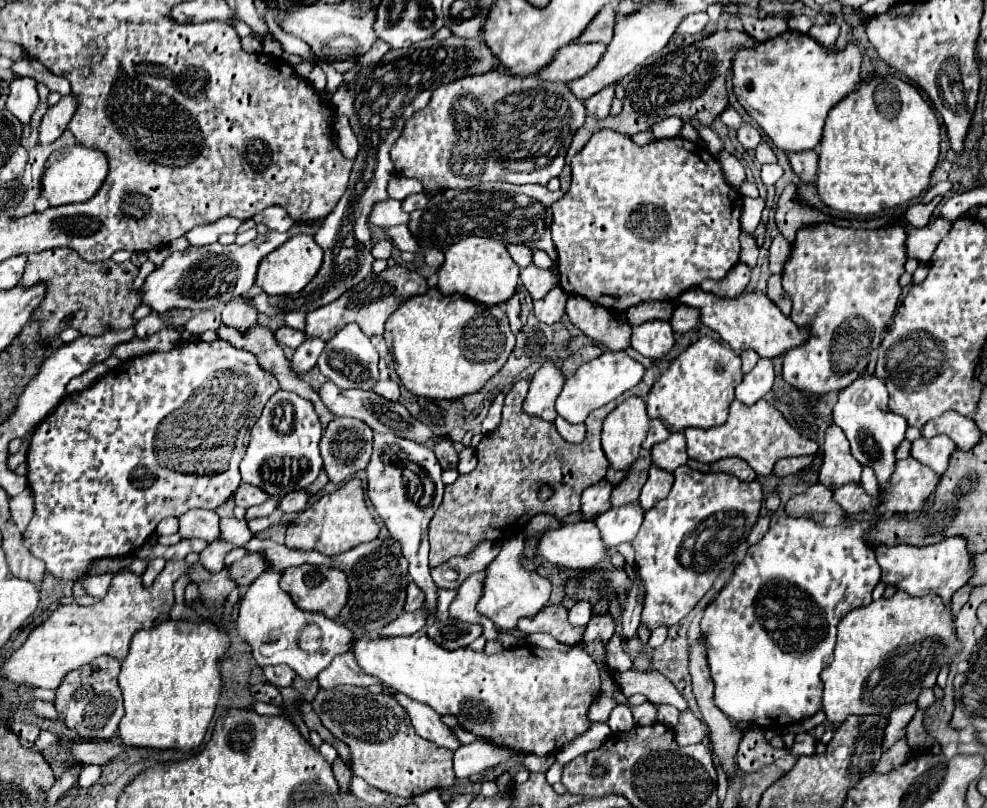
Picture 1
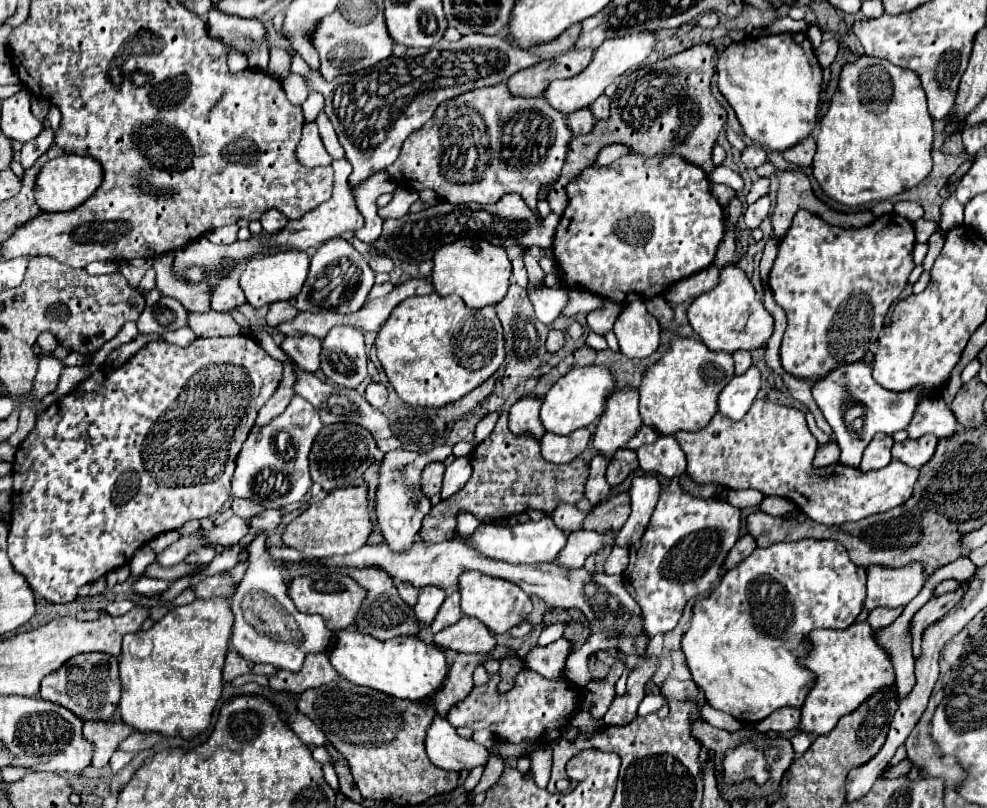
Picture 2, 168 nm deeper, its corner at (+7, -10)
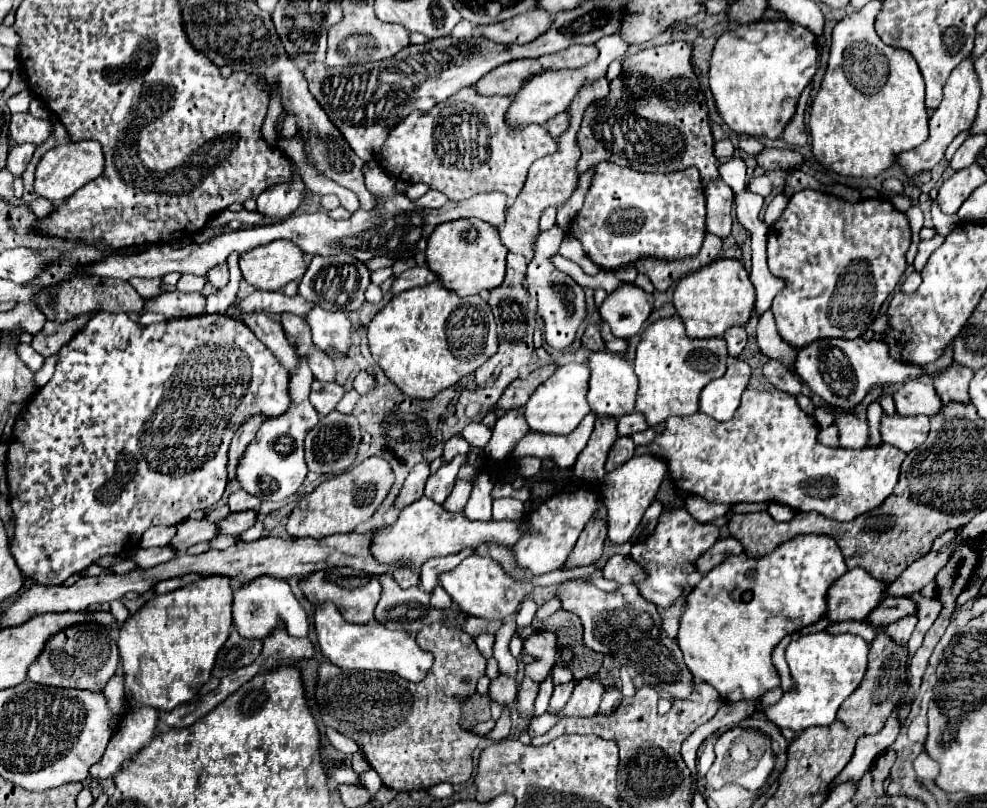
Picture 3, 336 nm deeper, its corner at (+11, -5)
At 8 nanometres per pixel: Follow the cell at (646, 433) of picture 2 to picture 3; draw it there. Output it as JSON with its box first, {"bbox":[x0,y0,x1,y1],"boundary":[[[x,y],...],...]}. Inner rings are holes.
{"bbox":[617,411,649,435],"boundary":[[[637,411],[633,413],[627,413],[625,417],[619,417],[619,423],[617,423],[617,433],[619,435],[633,435],[637,431],[645,431],[645,427],[649,427],[645,423],[645,417]]]}

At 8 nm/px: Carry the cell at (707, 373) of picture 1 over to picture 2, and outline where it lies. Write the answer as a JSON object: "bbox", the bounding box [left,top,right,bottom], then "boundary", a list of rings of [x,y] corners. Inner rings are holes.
{"bbox":[639,338,735,436],"boundary":[[[673,338],[671,350],[663,354],[663,358],[649,366],[643,374],[639,394],[641,394],[641,418],[645,426],[651,426],[661,436],[671,436],[679,430],[697,432],[711,422],[711,416],[717,412],[717,398],[721,390],[731,382],[735,376],[733,372],[733,358],[727,352],[711,352],[701,340],[697,338]]]}

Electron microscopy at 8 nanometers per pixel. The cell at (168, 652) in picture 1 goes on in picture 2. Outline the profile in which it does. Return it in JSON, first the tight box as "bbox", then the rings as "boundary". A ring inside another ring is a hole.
{"bbox":[119,598,233,740],"boundary":[[[225,598],[193,600],[191,604],[169,610],[165,618],[155,622],[149,630],[139,630],[123,638],[123,650],[119,656],[121,670],[121,722],[137,732],[157,732],[161,736],[179,736],[191,740],[203,734],[211,724],[211,714],[221,696],[221,670],[229,646],[233,626],[233,612]]]}

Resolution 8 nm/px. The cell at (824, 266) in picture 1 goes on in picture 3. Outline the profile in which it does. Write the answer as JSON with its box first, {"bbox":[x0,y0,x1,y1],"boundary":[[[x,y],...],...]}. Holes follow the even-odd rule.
{"bbox":[767,189,911,347],"boundary":[[[805,189],[805,191],[799,191],[799,193],[793,193],[783,215],[771,225],[769,229],[769,245],[767,245],[767,255],[769,255],[769,269],[785,279],[787,287],[775,297],[773,301],[773,315],[775,315],[775,321],[777,321],[777,329],[781,333],[781,337],[793,345],[793,347],[805,347],[809,343],[813,343],[815,339],[821,339],[821,337],[843,337],[843,339],[855,339],[859,335],[865,333],[867,327],[871,327],[871,323],[875,321],[877,313],[881,311],[881,305],[883,301],[893,293],[893,289],[897,287],[905,267],[907,267],[907,261],[905,261],[905,253],[911,245],[911,227],[909,227],[909,221],[907,217],[897,211],[893,207],[893,203],[889,203],[887,199],[883,197],[877,197],[877,199],[863,199],[863,201],[857,201],[857,203],[851,203],[839,195],[829,195],[829,193],[823,193],[823,191],[813,191],[813,189]]]}

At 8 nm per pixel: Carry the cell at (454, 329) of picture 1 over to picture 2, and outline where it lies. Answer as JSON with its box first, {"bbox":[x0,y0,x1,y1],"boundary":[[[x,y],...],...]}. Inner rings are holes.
{"bbox":[375,292,505,408],"boundary":[[[433,292],[429,296],[411,296],[403,300],[401,306],[397,306],[387,322],[381,326],[375,346],[377,358],[383,364],[385,374],[399,398],[407,404],[423,408],[441,408],[449,402],[463,398],[465,394],[481,386],[487,378],[491,378],[505,360],[503,328],[495,314],[495,308],[467,308],[457,294],[443,298]]]}

